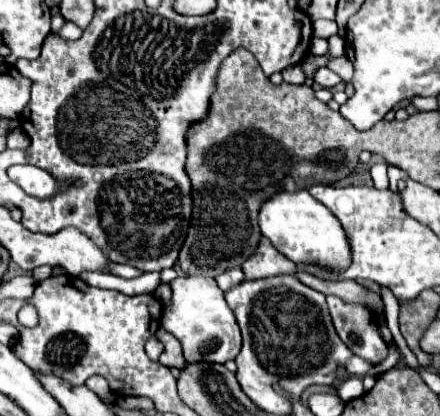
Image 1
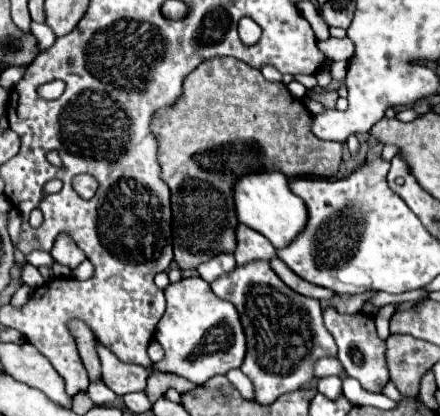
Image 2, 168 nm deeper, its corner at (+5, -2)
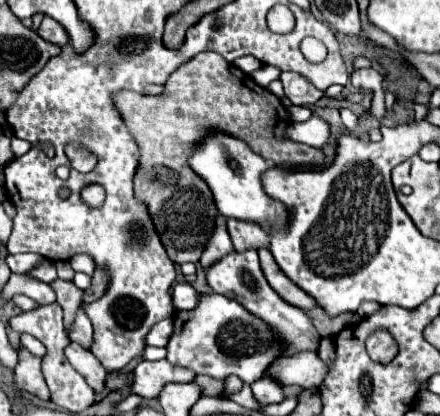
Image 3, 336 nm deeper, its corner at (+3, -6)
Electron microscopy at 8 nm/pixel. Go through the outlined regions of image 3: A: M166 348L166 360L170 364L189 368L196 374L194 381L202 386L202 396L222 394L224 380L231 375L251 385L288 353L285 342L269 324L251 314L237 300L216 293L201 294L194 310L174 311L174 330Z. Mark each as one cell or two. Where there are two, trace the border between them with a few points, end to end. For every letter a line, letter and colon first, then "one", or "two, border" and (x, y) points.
A: two, border (196, 375), (205, 374), (223, 381)

